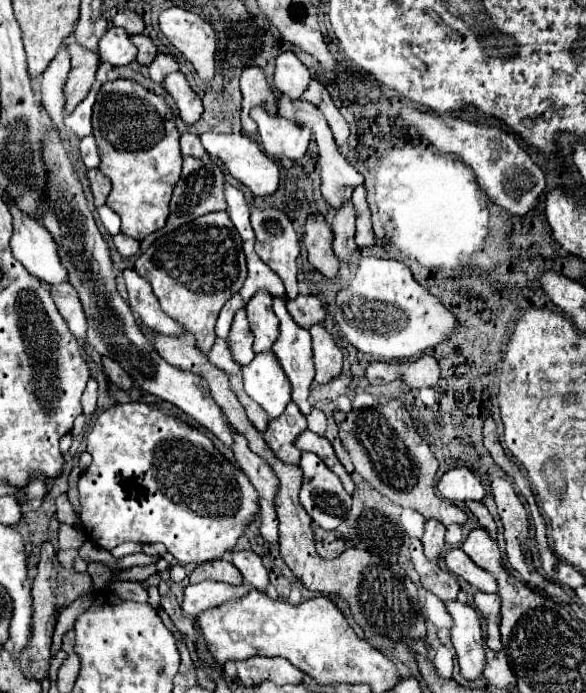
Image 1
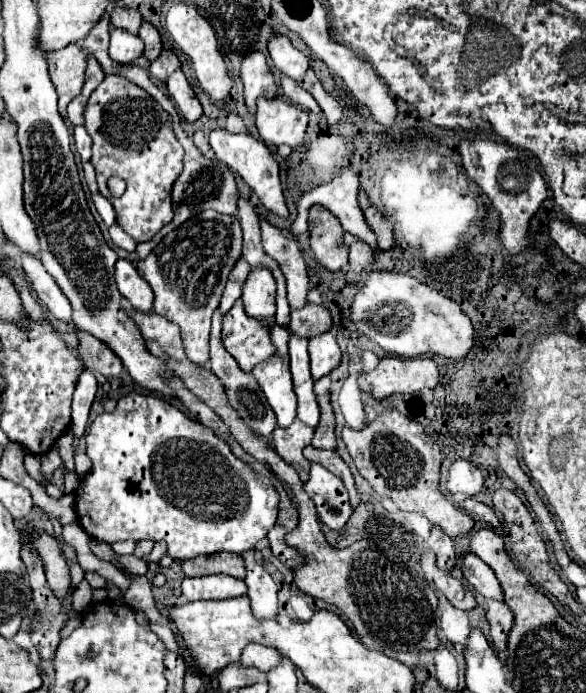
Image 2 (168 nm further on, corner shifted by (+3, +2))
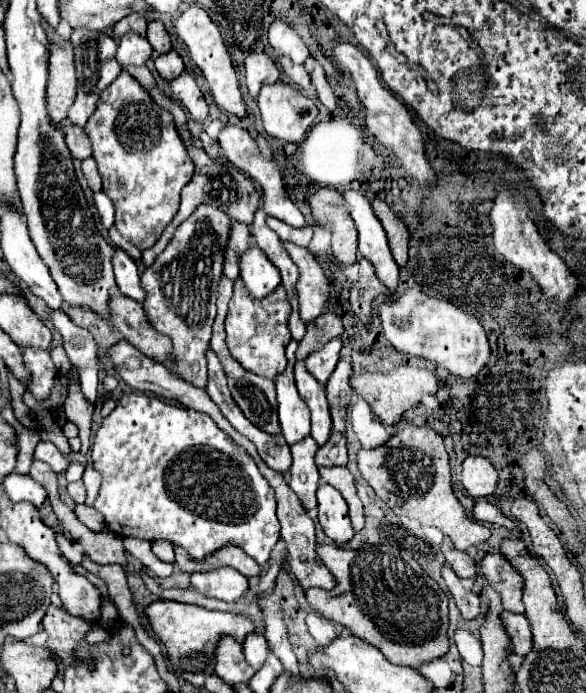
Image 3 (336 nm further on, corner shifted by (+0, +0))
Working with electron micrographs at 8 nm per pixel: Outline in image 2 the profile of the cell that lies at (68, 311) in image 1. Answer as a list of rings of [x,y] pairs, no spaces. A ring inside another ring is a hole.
[[[21,252],[21,268],[25,270],[27,278],[31,280],[31,288],[37,294],[39,302],[49,308],[49,312],[57,318],[57,320],[65,320],[71,322],[71,306],[69,300],[65,298],[65,294],[61,294],[61,288],[53,282],[51,274],[43,268],[41,260]]]

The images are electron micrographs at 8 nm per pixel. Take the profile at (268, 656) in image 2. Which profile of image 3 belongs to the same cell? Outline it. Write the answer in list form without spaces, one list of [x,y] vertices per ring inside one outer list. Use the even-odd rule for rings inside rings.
[[[248,634],[242,646],[244,646],[246,662],[254,670],[258,670],[260,666],[264,666],[264,660],[268,658],[268,644],[266,644],[264,636],[260,636],[260,634]]]

